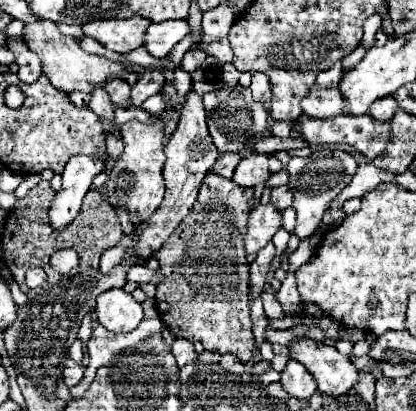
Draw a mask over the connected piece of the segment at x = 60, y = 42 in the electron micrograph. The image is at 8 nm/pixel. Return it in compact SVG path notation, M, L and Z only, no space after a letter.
M41 21L41 23L25 25L23 37L29 43L29 49L39 55L39 59L43 63L43 73L49 77L51 85L61 89L61 91L67 91L67 93L71 93L71 91L91 93L95 87L105 87L111 77L125 79L129 73L135 73L133 69L125 67L123 63L115 63L115 61L109 61L105 57L83 51L79 47L77 39L61 35L53 21Z

